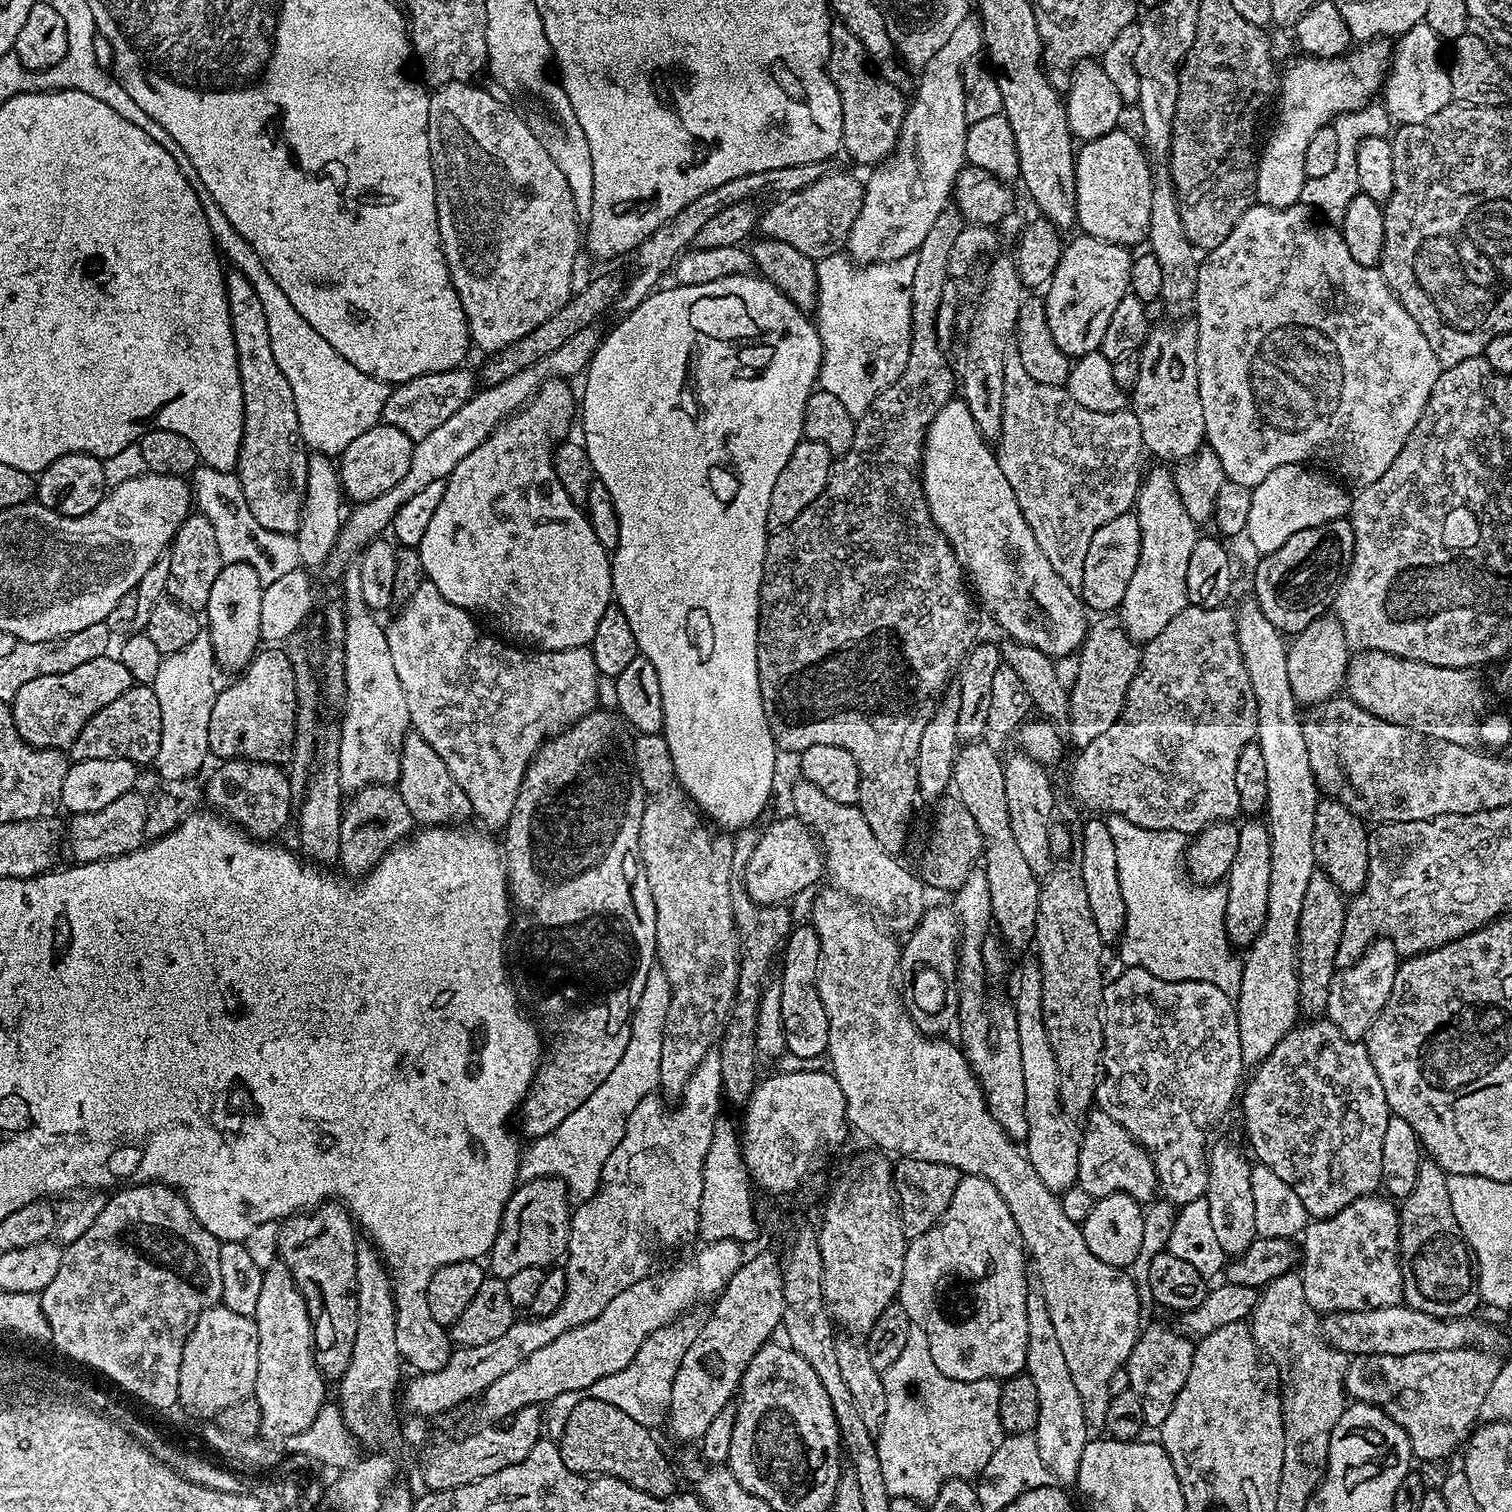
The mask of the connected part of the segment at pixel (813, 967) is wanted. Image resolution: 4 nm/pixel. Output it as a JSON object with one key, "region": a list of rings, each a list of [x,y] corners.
{"region":[[[810,926],[797,927],[789,934],[782,949],[778,983],[782,994],[784,1047],[788,1054],[800,1059],[823,1057],[828,1050],[828,1019],[816,989],[819,961],[820,939],[816,937],[815,930]]]}

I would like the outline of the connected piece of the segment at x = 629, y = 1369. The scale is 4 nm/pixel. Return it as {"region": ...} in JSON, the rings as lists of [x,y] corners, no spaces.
{"region":[[[704,1302],[689,1309],[683,1317],[672,1321],[666,1327],[660,1327],[642,1342],[637,1354],[622,1371],[600,1378],[598,1382],[585,1389],[585,1397],[617,1406],[636,1421],[645,1423],[652,1410],[667,1403],[674,1375],[682,1364],[683,1355],[686,1354],[691,1343],[698,1338],[699,1331],[706,1326],[707,1322],[710,1322],[712,1313],[712,1304]]]}

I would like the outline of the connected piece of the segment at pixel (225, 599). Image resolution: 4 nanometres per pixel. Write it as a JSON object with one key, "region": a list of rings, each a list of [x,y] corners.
{"region":[[[225,564],[221,568],[214,586],[210,589],[210,602],[206,609],[206,631],[210,634],[216,663],[221,669],[229,668],[232,674],[239,673],[256,657],[262,644],[260,627],[263,593],[264,585],[260,583],[254,566]]]}

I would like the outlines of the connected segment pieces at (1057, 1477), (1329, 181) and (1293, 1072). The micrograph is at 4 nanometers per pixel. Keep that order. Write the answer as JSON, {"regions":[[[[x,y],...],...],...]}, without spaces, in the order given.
{"regions":[[[[1029,1299],[1026,1338],[1026,1374],[1038,1389],[1038,1422],[1034,1433],[1038,1454],[1042,1454],[1042,1462],[1046,1462],[1046,1470],[1050,1470],[1053,1481],[1072,1486],[1082,1462],[1082,1450],[1090,1439],[1090,1425],[1086,1422],[1086,1414],[1082,1414],[1082,1398],[1078,1398],[1074,1378],[1070,1378],[1062,1345],[1058,1343],[1058,1334],[1054,1334],[1054,1322],[1050,1322],[1050,1310],[1043,1299]]],[[[1372,102],[1354,112],[1345,112],[1335,121],[1334,127],[1338,134],[1338,163],[1334,170],[1322,178],[1305,179],[1300,195],[1300,203],[1308,205],[1309,209],[1321,212],[1323,219],[1333,226],[1339,226],[1344,221],[1346,206],[1350,206],[1352,199],[1360,192],[1358,180],[1358,162],[1356,161],[1356,148],[1360,141],[1367,136],[1388,136],[1394,121],[1384,108],[1383,103]]],[[[1326,1018],[1308,1022],[1288,1031],[1270,1055],[1255,1065],[1256,1073],[1249,1075],[1243,1085],[1242,1104],[1244,1100],[1244,1126],[1252,1143],[1251,1155],[1274,1170],[1302,1198],[1309,1217],[1323,1218],[1346,1210],[1350,1202],[1373,1195],[1381,1187],[1382,1141],[1390,1113],[1367,1047],[1361,1041],[1346,1038]]]]}

